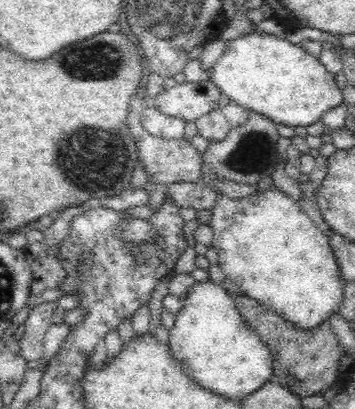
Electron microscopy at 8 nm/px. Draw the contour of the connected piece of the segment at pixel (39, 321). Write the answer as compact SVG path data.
M48 301L29 310L25 322L24 334L19 341L20 355L27 362L41 360L43 357L44 337L52 325L51 315L59 308L58 302Z

